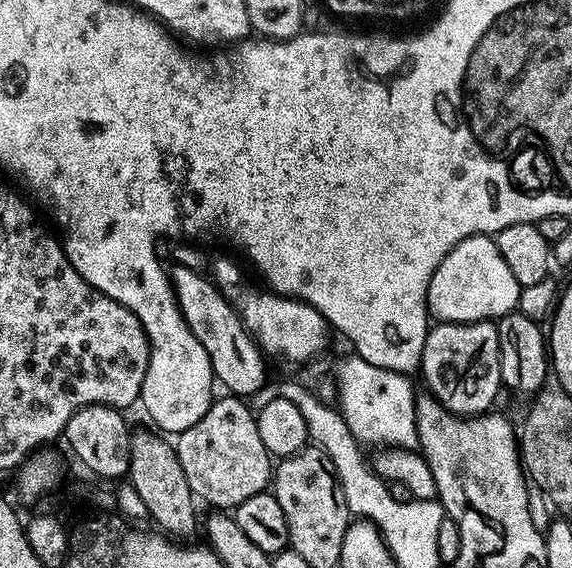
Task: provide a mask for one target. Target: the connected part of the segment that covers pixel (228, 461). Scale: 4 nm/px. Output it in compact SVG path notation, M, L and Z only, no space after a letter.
M217 398L206 409L202 421L179 432L174 439L193 496L201 504L209 503L212 509L234 509L249 497L268 491L274 474L274 459L262 445L262 437L258 437L253 408L248 408L243 398L224 398L228 399Z

